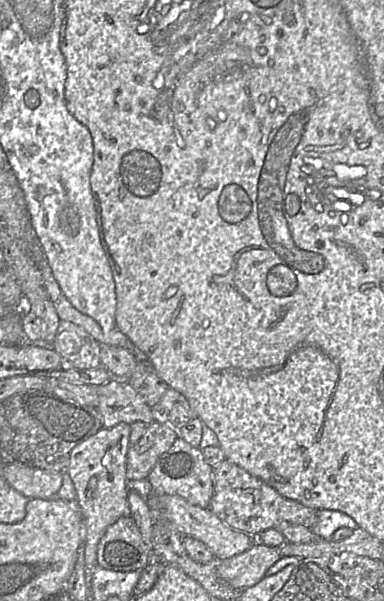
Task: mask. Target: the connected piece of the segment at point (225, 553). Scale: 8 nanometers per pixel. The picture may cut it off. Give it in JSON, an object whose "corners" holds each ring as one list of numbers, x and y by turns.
{"corners":[[158,494,158,509,184,536,191,536,204,543,216,560,223,560,248,550,254,544,254,537,225,524,208,508,188,503,178,495]]}

